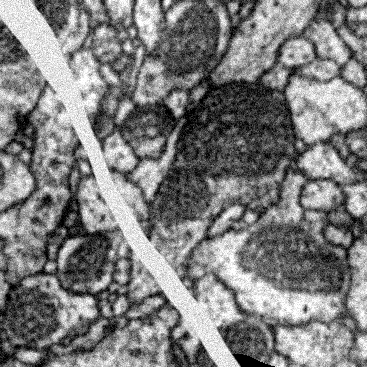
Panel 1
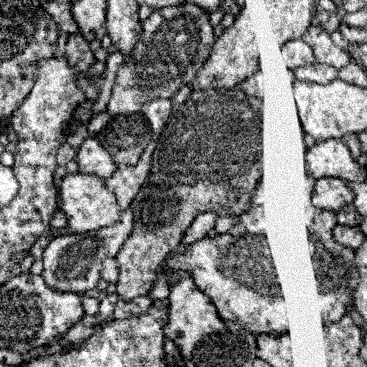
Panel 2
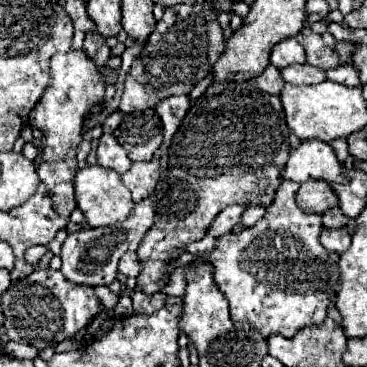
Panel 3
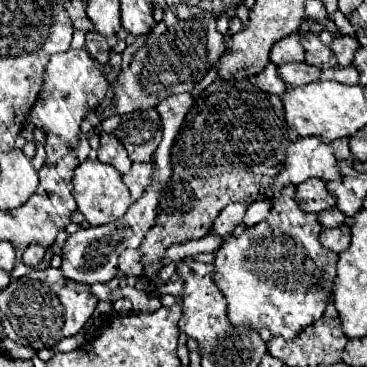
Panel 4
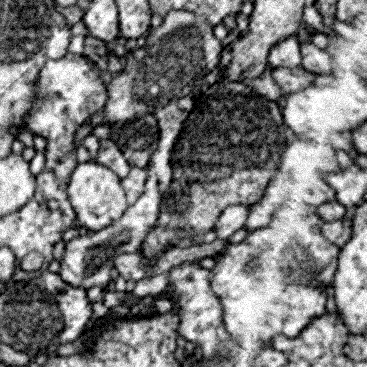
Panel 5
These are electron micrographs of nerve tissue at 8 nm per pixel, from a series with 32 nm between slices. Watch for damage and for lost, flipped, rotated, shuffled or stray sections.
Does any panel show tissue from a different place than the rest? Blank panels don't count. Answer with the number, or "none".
none

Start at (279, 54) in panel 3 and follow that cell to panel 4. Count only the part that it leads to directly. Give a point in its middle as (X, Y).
(289, 50)

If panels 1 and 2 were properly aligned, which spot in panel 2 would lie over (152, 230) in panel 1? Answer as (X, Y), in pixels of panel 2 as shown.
(126, 238)

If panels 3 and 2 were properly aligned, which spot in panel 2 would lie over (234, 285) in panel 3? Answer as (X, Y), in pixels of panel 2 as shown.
(218, 289)

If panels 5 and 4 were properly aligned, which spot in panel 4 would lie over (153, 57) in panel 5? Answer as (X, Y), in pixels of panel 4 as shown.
(155, 51)

